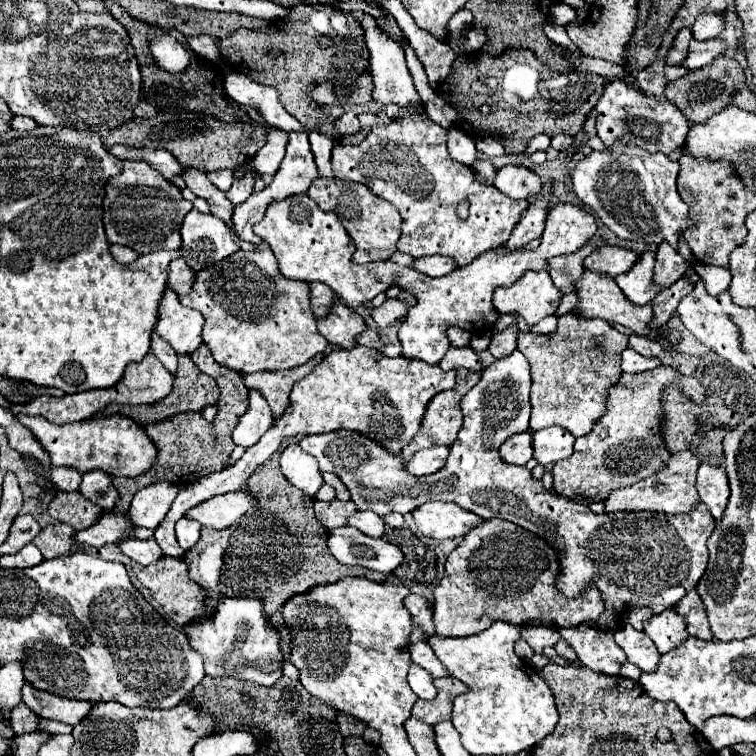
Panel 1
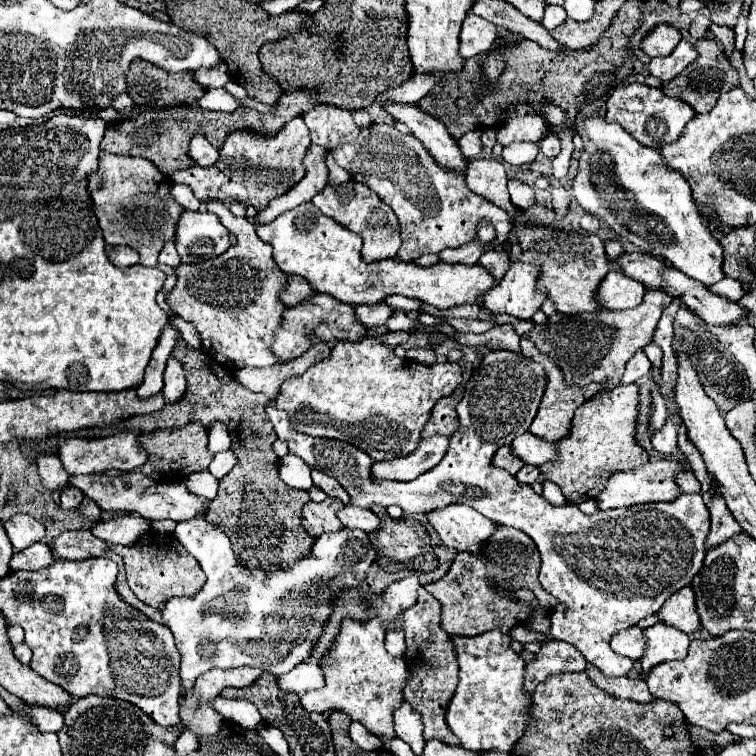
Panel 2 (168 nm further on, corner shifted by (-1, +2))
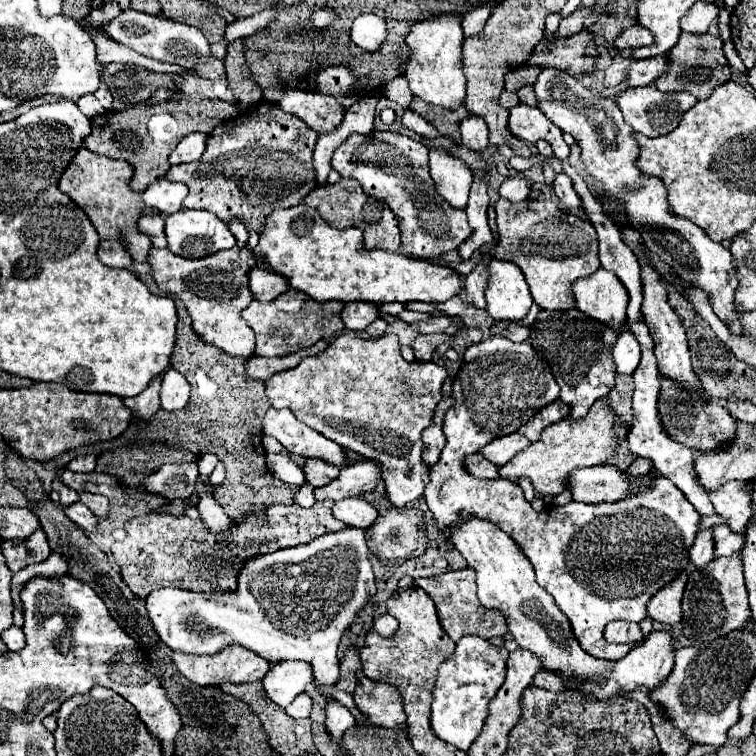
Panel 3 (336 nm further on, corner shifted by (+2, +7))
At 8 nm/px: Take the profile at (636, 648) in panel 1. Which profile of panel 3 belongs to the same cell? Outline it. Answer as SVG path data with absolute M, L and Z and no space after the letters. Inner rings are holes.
M627 621L607 623L603 637L609 643L639 643L639 641L643 641L643 633L639 629L639 623L627 623Z

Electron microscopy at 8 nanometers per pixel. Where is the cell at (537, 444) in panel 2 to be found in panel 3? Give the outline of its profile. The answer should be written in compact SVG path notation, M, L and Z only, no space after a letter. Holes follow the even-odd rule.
M511 433L507 437L499 437L487 445L483 445L479 449L479 453L483 453L483 457L491 463L497 463L497 465L505 465L509 463L519 451L523 451L525 447L529 447L529 439L523 437L521 433Z

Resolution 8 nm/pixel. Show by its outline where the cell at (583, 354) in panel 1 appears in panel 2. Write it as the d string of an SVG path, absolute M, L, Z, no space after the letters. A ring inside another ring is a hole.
M522 338L522 354L530 360L538 360L538 364L542 364L544 372L546 372L546 392L544 392L544 398L540 402L540 408L538 408L538 414L534 418L534 422L530 424L530 432L536 434L536 436L542 436L546 440L562 440L562 436L568 436L570 434L570 424L572 424L572 418L574 418L574 412L580 404L584 404L588 398L592 398L592 394L598 394L602 390L602 384L588 384L588 386L578 386L578 384L568 384L560 372L560 368L542 352L538 352L536 344L530 340L530 338Z

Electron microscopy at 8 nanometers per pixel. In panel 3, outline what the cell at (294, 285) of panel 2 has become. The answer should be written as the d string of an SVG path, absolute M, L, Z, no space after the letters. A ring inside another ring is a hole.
M259 267L251 269L249 287L251 287L251 293L255 295L255 299L265 301L265 303L279 297L283 291L289 289L285 277L281 277L277 273L271 273L267 269L259 269Z

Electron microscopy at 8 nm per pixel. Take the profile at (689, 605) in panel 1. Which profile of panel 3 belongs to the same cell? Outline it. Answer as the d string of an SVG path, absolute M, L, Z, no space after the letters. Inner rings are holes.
M679 573L667 587L657 591L651 601L647 603L647 615L653 621L677 625L681 621L681 597L687 583L687 575Z

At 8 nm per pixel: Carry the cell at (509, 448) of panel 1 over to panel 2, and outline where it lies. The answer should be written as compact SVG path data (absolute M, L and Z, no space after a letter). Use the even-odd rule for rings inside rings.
M502 446L502 448L494 454L492 464L498 466L498 468L508 470L510 474L518 474L518 470L524 466L522 460L518 460L518 458L514 456L514 452L510 452L510 446Z

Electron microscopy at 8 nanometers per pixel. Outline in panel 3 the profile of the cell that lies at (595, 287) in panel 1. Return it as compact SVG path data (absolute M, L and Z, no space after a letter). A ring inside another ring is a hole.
M499 199L495 203L497 213L497 245L487 251L491 259L515 263L529 285L533 301L541 309L563 311L575 305L569 287L585 275L591 275L601 267L597 257L597 233L589 221L569 223L579 219L563 211L553 199L527 199L511 203Z

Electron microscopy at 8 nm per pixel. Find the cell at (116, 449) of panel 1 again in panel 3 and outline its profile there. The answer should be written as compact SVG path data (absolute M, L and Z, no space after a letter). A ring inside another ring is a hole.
M79 455L67 465L67 469L73 473L91 473L95 469L95 457L93 455L85 455L85 457Z

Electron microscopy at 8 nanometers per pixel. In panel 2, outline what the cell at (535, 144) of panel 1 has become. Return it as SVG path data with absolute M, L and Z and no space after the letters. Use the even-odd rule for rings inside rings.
M518 142L518 144L510 144L510 146L504 146L502 150L502 160L512 164L512 166L522 166L522 164L528 164L536 158L536 154L540 152L538 144L530 144L530 142Z

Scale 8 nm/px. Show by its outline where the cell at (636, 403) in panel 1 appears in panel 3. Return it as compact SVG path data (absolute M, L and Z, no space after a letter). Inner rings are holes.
M601 397L591 405L591 411L587 417L579 421L563 419L559 423L549 425L537 443L531 443L527 449L519 451L519 455L515 455L511 463L499 467L499 477L511 479L515 483L521 477L527 477L533 483L533 489L537 495L555 497L567 487L567 477L571 475L573 469L599 465L611 457L617 443L613 425L615 425L615 415L607 405L607 397Z

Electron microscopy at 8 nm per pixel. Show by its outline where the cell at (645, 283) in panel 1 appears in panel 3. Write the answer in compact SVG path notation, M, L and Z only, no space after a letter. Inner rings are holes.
M597 269L595 273L577 279L577 283L571 285L571 293L575 297L575 309L585 313L587 317L611 329L625 325L629 295L625 285L609 271Z

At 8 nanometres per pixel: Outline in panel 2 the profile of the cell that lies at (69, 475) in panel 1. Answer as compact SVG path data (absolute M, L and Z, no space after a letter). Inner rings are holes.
M70 484L70 488L62 488L62 492L60 492L60 506L66 508L66 510L74 510L82 502L82 498L84 498L82 490L80 488L74 488Z

